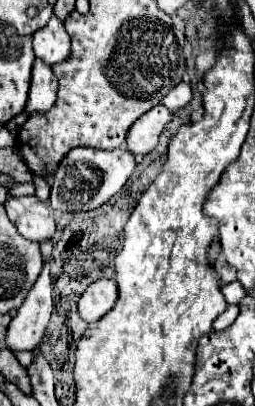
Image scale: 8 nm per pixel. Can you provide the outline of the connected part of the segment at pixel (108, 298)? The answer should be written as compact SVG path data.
M99 279L91 283L81 295L79 315L87 323L95 323L115 305L117 297L119 297L119 289L115 285L115 279Z

